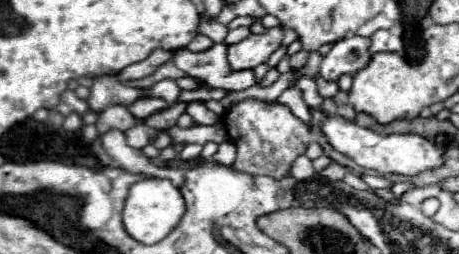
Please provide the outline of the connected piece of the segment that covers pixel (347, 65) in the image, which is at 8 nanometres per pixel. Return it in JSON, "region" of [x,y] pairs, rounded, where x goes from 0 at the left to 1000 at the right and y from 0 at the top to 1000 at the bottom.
{"region":[[[782,138],[747,154],[747,169],[734,161],[725,193],[704,224],[699,303],[708,319],[739,319],[743,295],[773,295],[778,280],[795,272],[808,240],[804,177],[808,154]]]}

